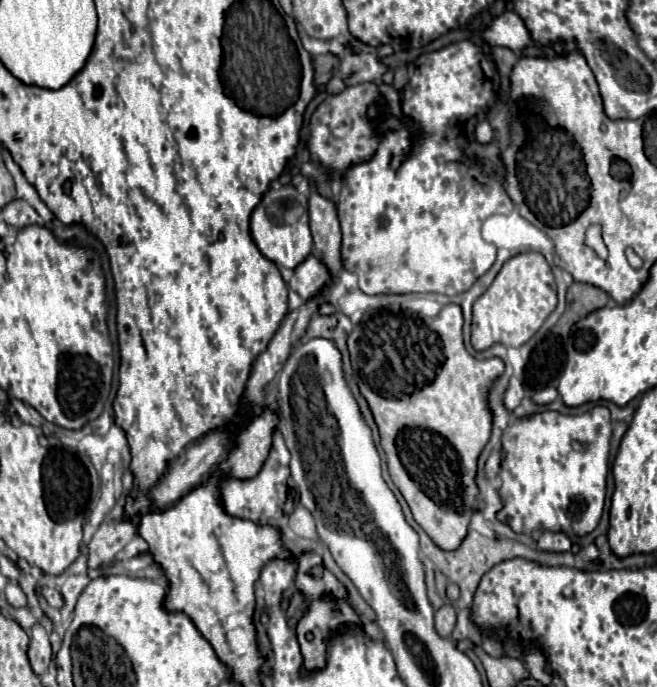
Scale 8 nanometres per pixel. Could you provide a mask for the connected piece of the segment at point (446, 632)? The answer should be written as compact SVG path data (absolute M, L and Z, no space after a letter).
M446 602L436 614L434 614L434 628L442 638L448 638L454 630L456 624L456 612L454 606L450 602Z

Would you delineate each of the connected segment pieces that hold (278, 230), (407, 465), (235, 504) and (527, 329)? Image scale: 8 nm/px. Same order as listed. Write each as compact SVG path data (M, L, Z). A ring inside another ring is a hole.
M282 186L278 190L278 194L274 194L274 198L270 198L270 190L262 196L262 202L254 208L252 216L250 216L250 232L252 238L256 242L256 246L260 248L260 252L276 262L286 266L278 266L282 278L288 284L292 278L294 268L306 260L306 256L312 250L312 236L310 236L310 228L308 228L308 210L306 210L306 196L300 194L294 186Z
M446 304L438 316L428 318L428 316L420 316L416 312L404 310L404 308L382 308L380 312L370 312L364 316L366 320L362 320L360 324L354 326L354 330L348 336L348 352L350 352L350 364L352 364L352 372L356 378L356 384L360 388L360 394L366 398L370 412L374 416L374 422L378 426L380 432L380 446L386 454L386 462L388 462L388 474L392 478L392 482L396 484L396 488L400 490L400 494L404 496L404 500L410 506L412 518L422 526L422 530L434 540L436 546L444 548L444 550L452 550L460 546L460 540L464 540L466 536L466 526L464 520L468 520L470 516L470 506L476 504L478 498L478 488L474 484L474 476L476 476L476 460L478 454L482 452L482 448L486 446L488 438L490 438L490 428L492 428L492 412L486 406L486 392L492 384L494 378L498 378L504 372L504 362L500 358L484 358L478 360L474 356L470 356L466 352L466 346L462 342L462 310L458 304Z
M276 430L274 432L274 442L272 442L272 450L262 466L262 470L258 472L256 478L250 480L224 480L222 482L222 504L224 510L230 516L236 518L244 518L244 520L272 520L272 518L280 518L286 514L284 504L288 500L288 478L290 478L290 452L284 444L282 434Z
M522 252L504 262L490 288L472 306L472 346L486 350L492 344L522 346L528 342L548 314L556 308L556 284L542 254Z

